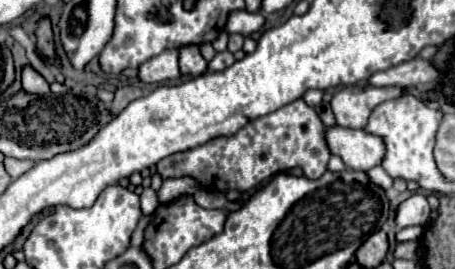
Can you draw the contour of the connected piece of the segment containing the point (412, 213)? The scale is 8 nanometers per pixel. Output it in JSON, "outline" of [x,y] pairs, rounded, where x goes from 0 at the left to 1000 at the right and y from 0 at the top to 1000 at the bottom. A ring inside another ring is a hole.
{"outline":[[[912,717],[899,740],[890,740],[877,770],[873,770],[873,799],[868,799],[868,829],[873,844],[899,844],[899,836],[934,836],[943,814],[947,770],[934,740],[934,725]]]}

